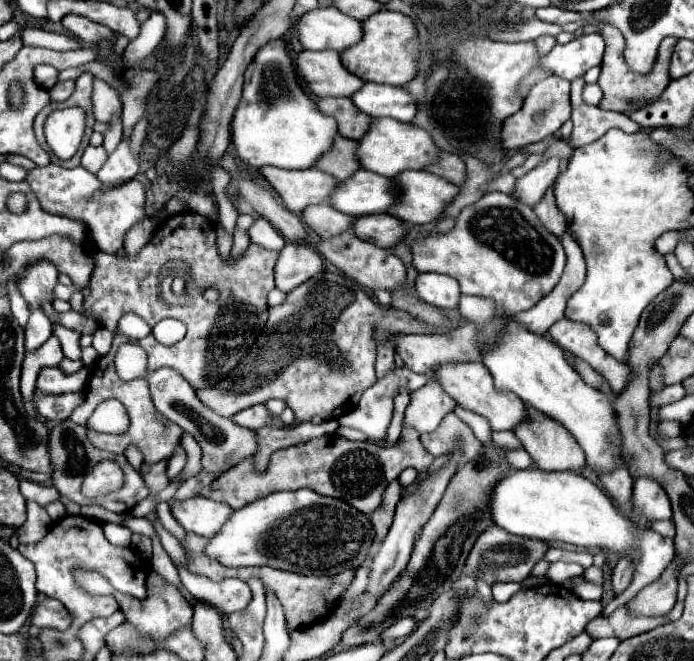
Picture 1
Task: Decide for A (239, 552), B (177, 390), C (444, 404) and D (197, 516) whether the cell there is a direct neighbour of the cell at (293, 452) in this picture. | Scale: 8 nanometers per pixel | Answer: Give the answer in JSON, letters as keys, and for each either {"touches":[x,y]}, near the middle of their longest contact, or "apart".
{"A":{"touches":[309,489]},"B":{"touches":[232,467]},"C":{"touches":[412,427]},"D":{"touches":[218,501]}}

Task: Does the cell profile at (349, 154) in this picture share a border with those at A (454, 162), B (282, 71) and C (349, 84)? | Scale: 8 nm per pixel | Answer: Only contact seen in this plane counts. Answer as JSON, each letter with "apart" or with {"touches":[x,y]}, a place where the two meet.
{"A":"apart","B":{"touches":[328,151]},"C":"apart"}

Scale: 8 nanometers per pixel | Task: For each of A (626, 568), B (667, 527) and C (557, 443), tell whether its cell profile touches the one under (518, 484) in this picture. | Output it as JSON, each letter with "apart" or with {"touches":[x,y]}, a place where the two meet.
{"A":{"touches":[633,570]},"B":{"touches":[659,533]},"C":{"touches":[555,471]}}

